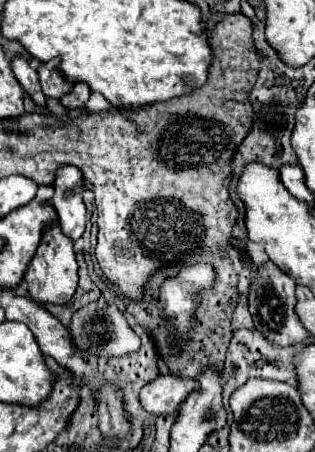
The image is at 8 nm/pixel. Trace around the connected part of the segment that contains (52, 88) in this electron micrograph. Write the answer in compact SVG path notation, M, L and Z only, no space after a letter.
M50 61L50 63L42 63L38 67L38 75L40 75L40 85L42 85L42 93L48 99L60 99L62 95L70 93L72 83L64 81L64 77L58 71L58 61Z

